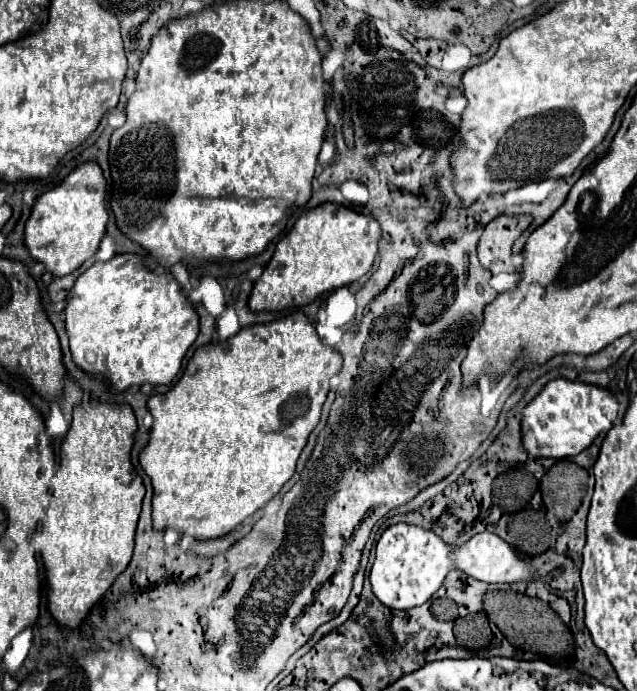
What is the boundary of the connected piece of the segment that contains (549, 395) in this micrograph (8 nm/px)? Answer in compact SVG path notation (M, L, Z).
M555 379L541 391L525 409L521 417L523 447L535 457L565 459L587 449L599 433L607 433L613 427L617 415L617 399L595 385Z

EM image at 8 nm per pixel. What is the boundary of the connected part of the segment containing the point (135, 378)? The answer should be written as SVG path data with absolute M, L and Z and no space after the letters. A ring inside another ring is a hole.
M131 253L115 255L109 261L95 261L77 277L75 285L67 293L67 299L65 329L69 335L73 361L85 373L101 377L113 393L143 383L169 385L179 373L181 361L199 333L199 317L173 275L169 271L159 275L145 269L141 259Z

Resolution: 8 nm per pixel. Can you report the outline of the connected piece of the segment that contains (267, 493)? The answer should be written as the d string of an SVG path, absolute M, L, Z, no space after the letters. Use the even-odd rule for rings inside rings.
M301 311L281 317L273 323L267 323L267 325L245 327L237 335L233 335L229 341L209 343L209 345L199 347L195 351L195 355L189 359L185 373L175 383L175 387L171 387L163 395L153 395L147 401L147 409L153 417L153 425L149 431L149 443L139 453L139 463L141 463L143 471L151 477L151 485L153 485L153 513L151 513L153 515L153 529L165 531L165 529L175 527L181 535L191 535L195 539L217 539L217 537L223 537L225 533L231 533L243 519L247 519L257 509L261 509L275 493L279 493L283 483L289 481L291 475L295 473L295 463L307 443L307 437L319 423L321 407L323 407L327 393L329 393L329 379L335 373L339 373L341 363L343 363L341 355L321 343L321 339L315 333L313 323Z

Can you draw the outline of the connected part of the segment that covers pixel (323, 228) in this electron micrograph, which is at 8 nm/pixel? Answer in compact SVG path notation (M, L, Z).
M323 203L315 209L307 209L289 235L277 243L271 261L253 285L249 309L259 313L303 307L315 301L321 293L347 287L371 269L379 237L379 223L369 215L337 203Z

